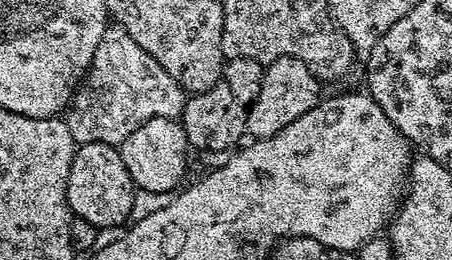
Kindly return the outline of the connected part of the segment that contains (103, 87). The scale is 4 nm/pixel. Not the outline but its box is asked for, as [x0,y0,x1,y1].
[66,26,186,146]

